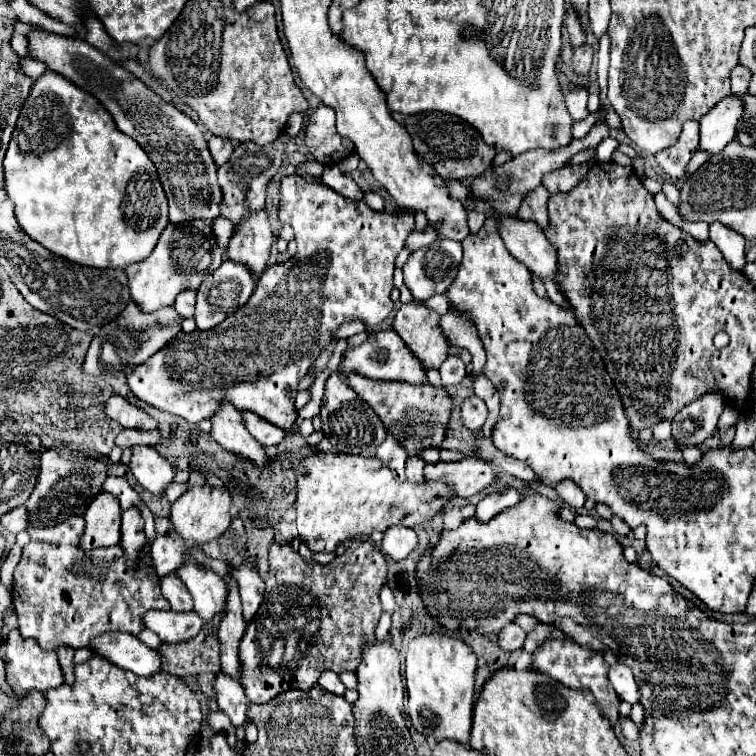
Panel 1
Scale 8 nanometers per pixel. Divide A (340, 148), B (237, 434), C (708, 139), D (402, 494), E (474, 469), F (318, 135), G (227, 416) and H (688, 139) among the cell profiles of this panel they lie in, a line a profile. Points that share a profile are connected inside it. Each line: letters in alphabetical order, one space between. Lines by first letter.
A F
B G
C
D
E
H

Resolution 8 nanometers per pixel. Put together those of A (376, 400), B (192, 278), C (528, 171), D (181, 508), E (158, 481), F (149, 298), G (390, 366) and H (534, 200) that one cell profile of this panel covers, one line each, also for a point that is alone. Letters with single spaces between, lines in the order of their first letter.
A
B F
C
D
E
G
H

